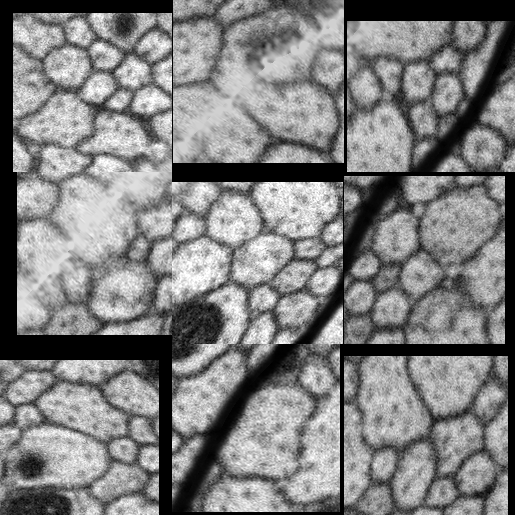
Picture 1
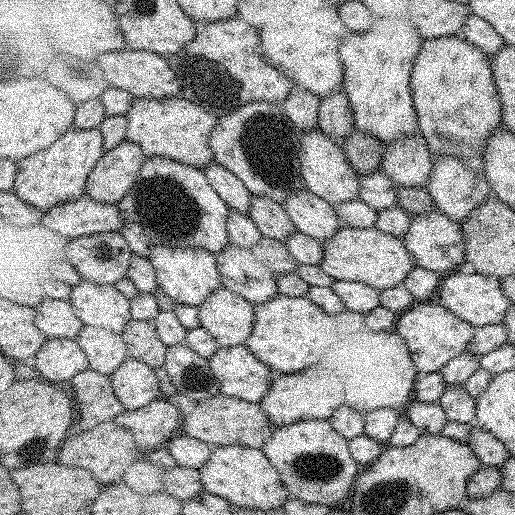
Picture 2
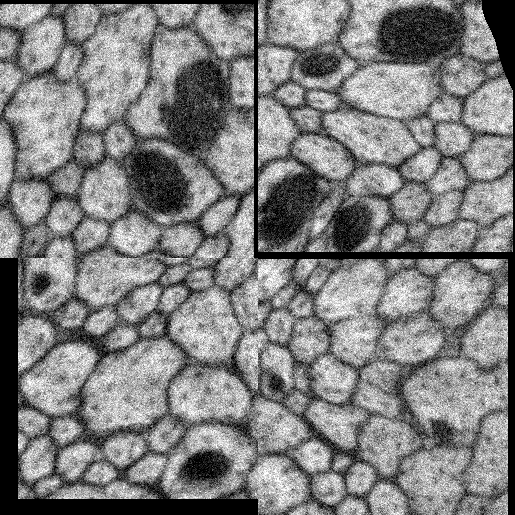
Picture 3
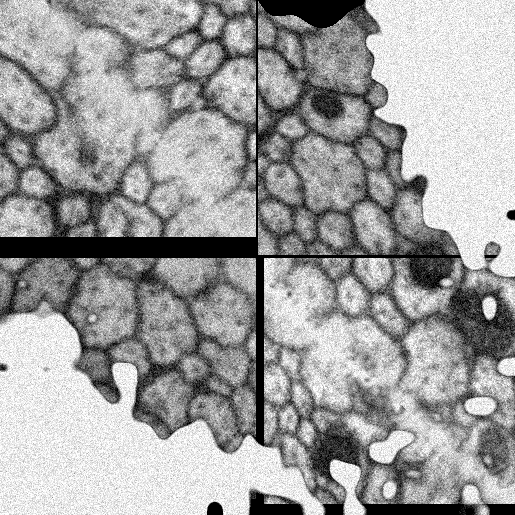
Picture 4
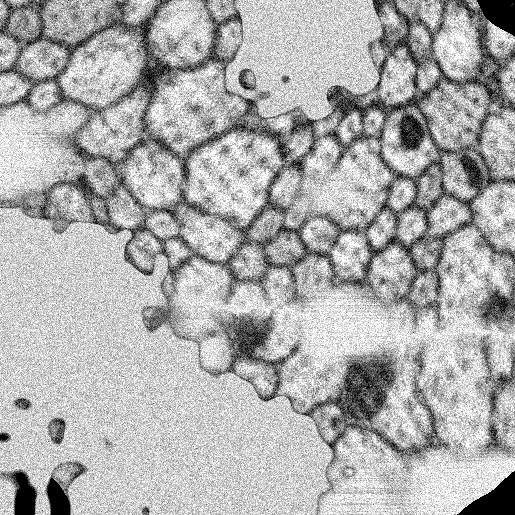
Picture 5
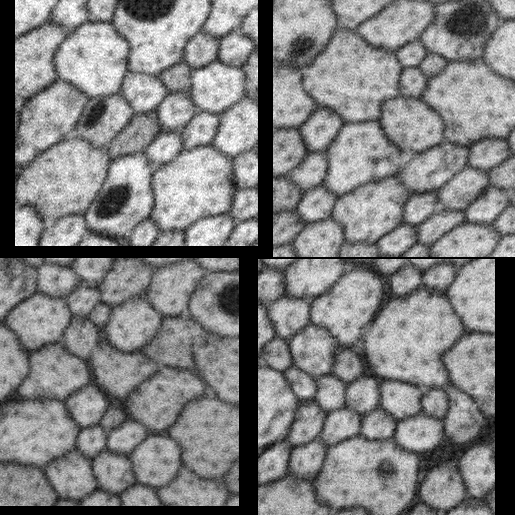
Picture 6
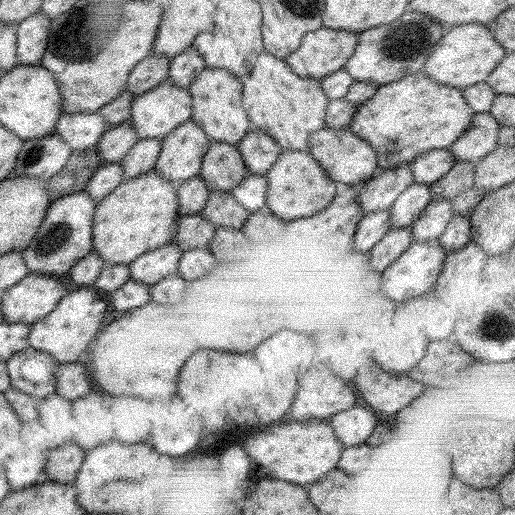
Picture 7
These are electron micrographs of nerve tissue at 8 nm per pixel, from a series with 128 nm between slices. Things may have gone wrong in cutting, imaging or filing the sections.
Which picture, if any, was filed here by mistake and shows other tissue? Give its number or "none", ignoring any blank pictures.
none

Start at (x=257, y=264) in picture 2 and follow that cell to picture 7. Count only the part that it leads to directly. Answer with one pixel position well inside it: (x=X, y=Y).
(x=266, y=226)

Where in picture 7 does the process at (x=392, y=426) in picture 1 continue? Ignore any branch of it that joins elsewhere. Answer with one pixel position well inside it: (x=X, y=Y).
(x=96, y=42)

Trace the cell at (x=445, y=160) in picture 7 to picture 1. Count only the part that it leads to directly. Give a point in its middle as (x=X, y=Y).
(x=91, y=366)

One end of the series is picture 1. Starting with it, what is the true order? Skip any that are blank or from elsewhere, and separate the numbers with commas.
1, 2, 3, 4, 5, 6, 7

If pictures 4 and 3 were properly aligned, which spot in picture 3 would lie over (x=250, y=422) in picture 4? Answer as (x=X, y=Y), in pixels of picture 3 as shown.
(x=325, y=336)

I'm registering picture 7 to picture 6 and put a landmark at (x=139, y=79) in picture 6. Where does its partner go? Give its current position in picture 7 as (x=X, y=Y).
(x=65, y=125)

